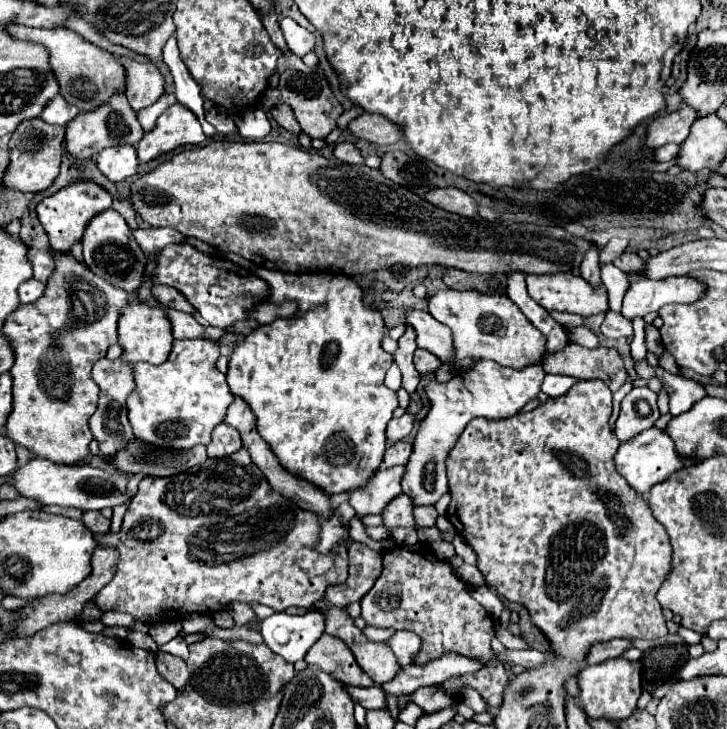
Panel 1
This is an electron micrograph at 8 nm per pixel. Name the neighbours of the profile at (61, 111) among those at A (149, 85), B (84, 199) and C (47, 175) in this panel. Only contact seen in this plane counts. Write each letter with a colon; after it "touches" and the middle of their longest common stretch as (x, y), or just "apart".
A: apart
B: apart
C: touches (51, 124)

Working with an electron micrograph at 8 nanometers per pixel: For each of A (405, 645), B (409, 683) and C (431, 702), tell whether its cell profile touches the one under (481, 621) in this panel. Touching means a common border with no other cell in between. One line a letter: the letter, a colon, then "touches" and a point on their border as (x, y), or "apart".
A: touches (417, 636)
B: touches (458, 653)
C: touches (445, 689)

